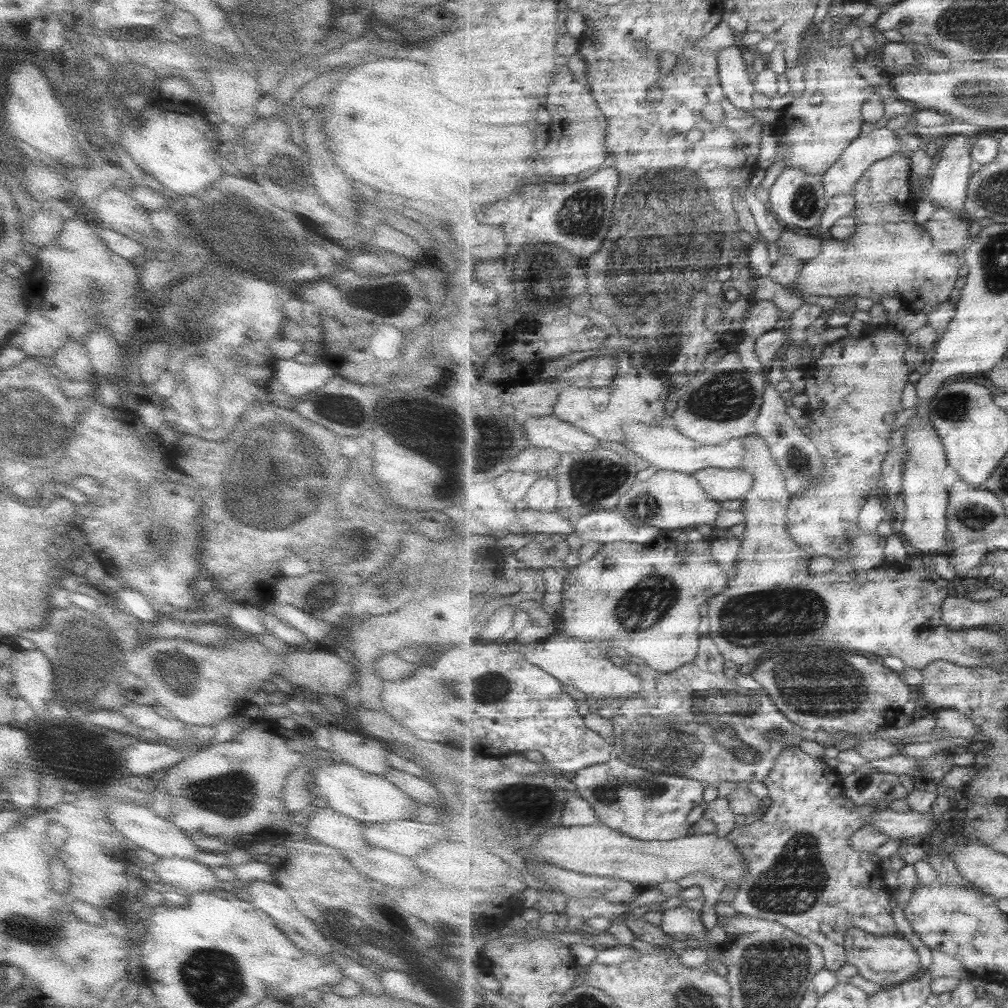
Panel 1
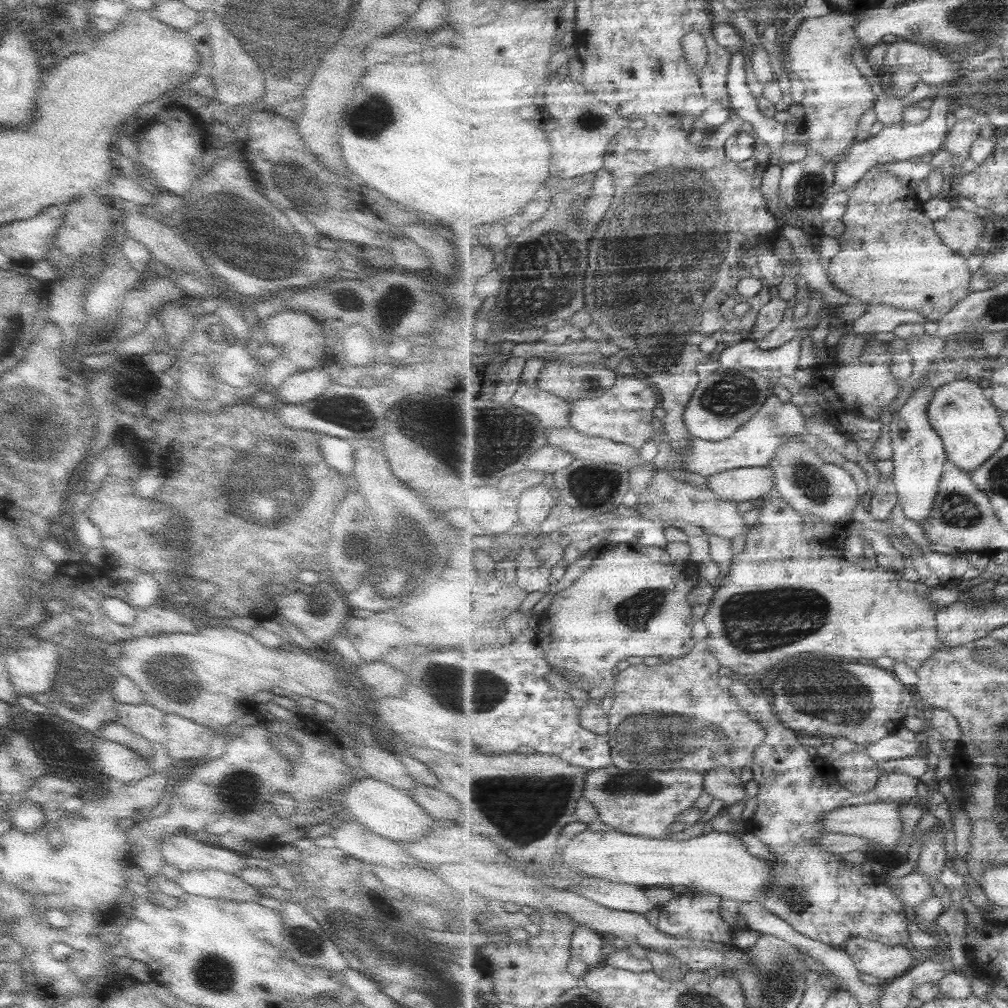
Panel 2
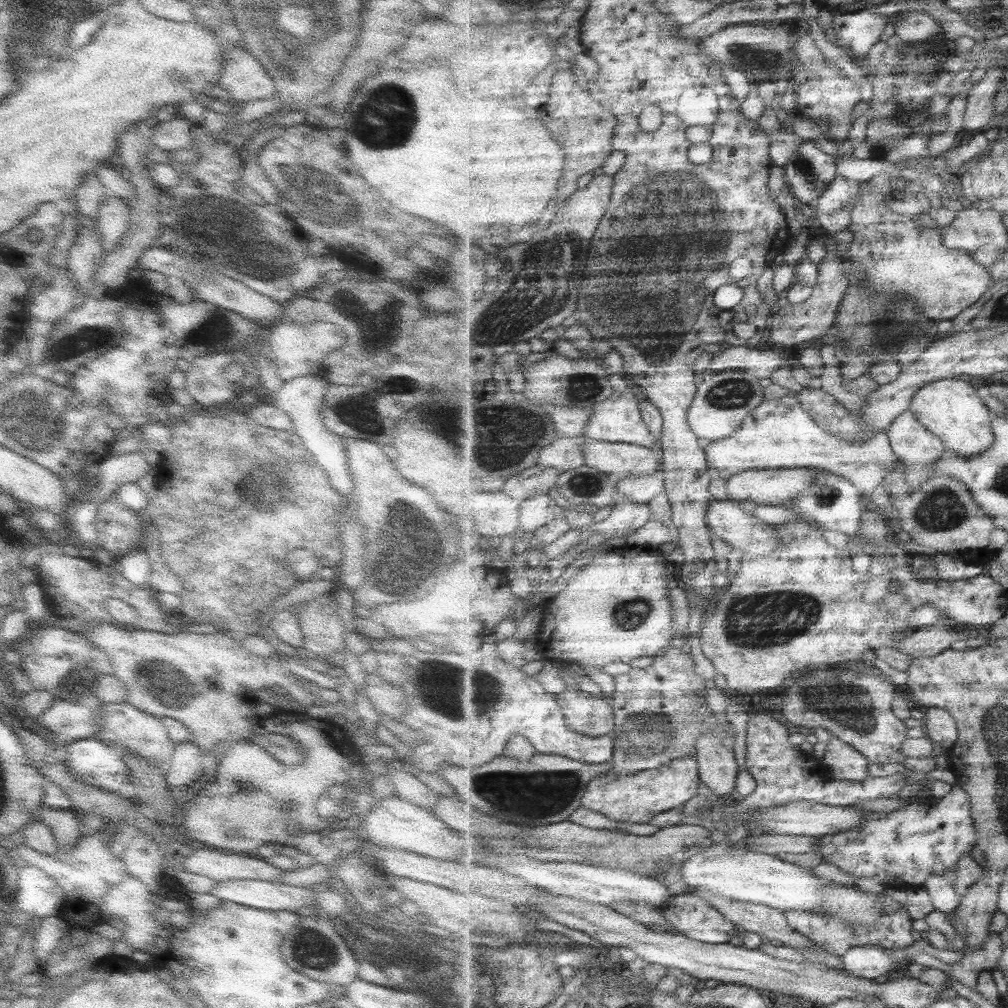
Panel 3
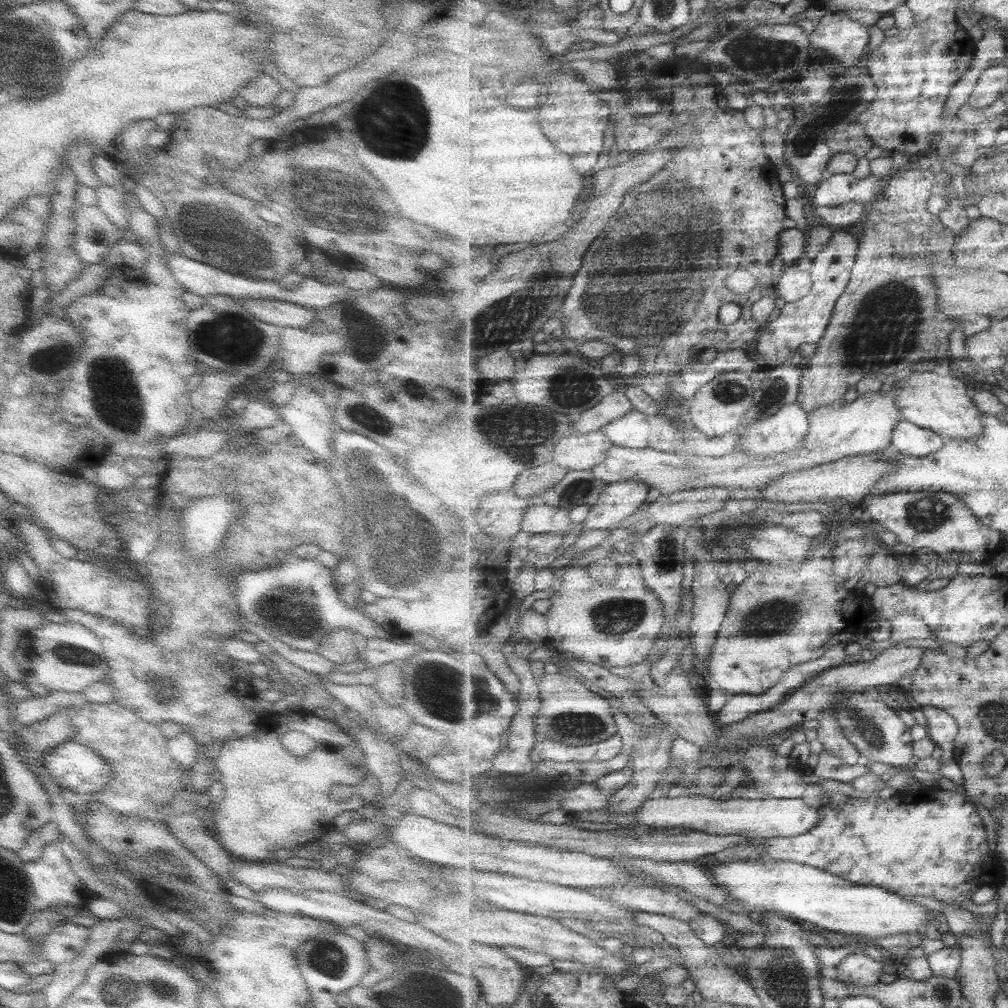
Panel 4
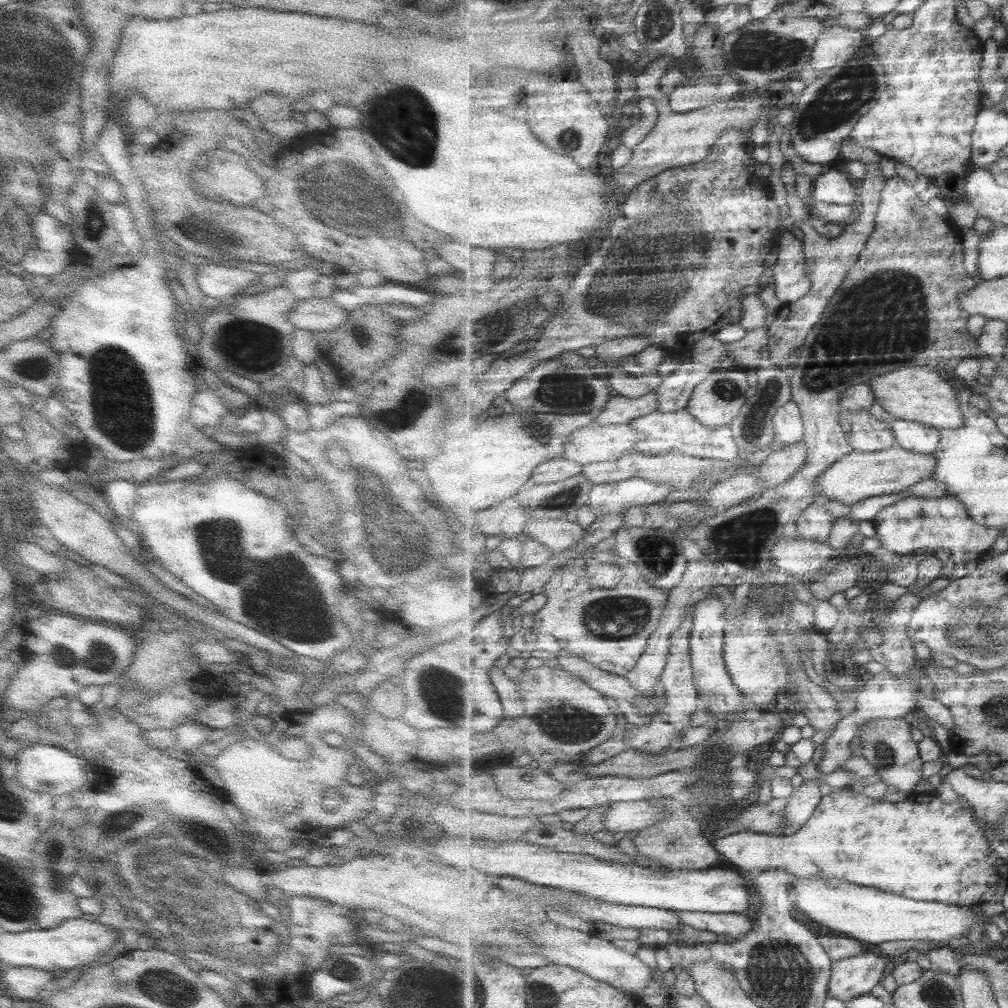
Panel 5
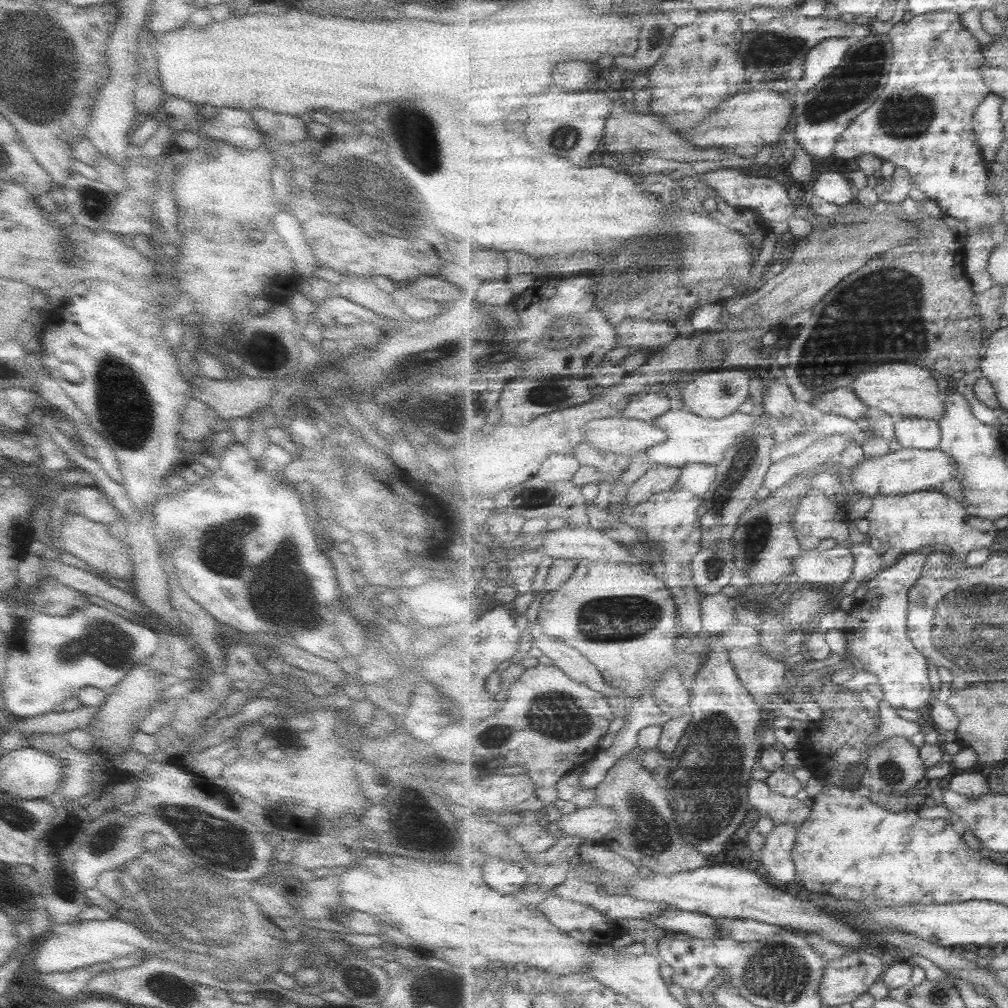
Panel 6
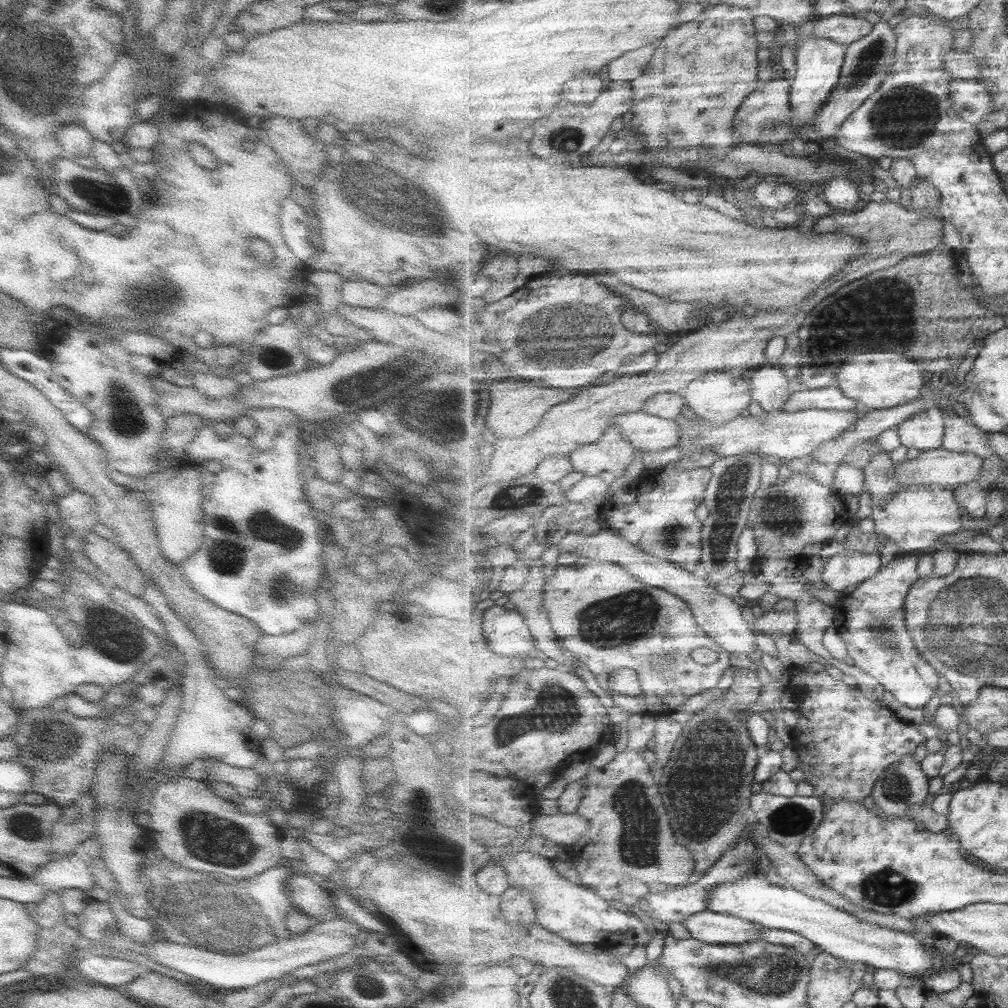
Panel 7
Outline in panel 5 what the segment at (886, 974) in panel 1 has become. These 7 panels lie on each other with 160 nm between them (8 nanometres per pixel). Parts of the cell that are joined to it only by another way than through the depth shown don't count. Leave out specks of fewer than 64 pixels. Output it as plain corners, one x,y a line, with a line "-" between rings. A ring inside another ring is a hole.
864,952
859,956
832,961
829,996
846,1004
854,998
870,995
871,990
885,976
887,957

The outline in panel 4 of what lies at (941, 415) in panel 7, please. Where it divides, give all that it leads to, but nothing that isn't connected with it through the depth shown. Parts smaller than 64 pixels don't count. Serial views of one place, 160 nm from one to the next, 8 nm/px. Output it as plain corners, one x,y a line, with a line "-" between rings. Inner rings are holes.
900,420
893,431
892,446
901,454
923,458
944,448
946,439
915,423

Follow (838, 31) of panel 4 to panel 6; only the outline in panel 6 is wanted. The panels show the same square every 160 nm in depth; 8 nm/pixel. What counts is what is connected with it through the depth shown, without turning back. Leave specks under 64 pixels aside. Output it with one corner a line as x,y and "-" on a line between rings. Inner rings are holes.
828,38
812,48
806,56
801,80
791,84
792,97
805,94
831,75
844,61
851,45
848,38

